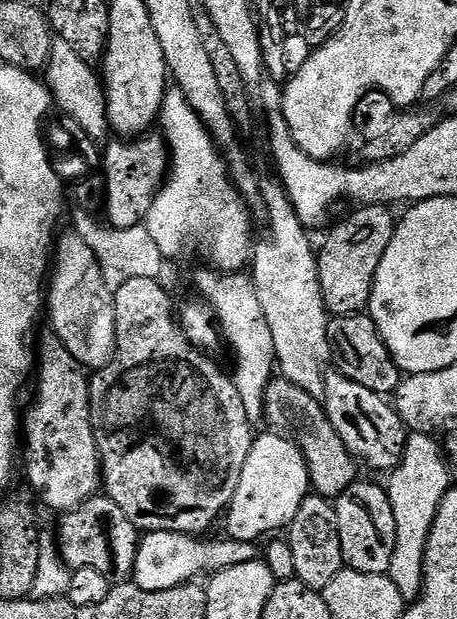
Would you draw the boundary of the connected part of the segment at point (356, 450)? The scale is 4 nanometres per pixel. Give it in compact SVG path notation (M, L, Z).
M337 371L327 372L323 383L321 402L336 435L344 439L344 447L348 447L348 451L365 468L367 465L370 469L397 469L406 450L408 430L393 404L383 394L372 391Z

